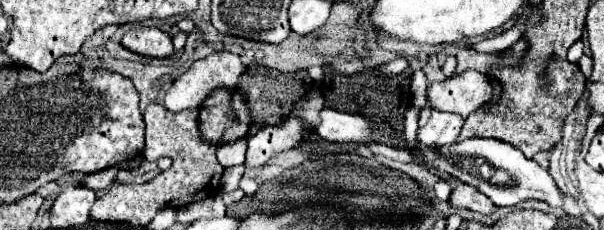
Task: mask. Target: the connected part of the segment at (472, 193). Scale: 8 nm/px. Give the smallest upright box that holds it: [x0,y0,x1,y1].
[450,184,494,214]

